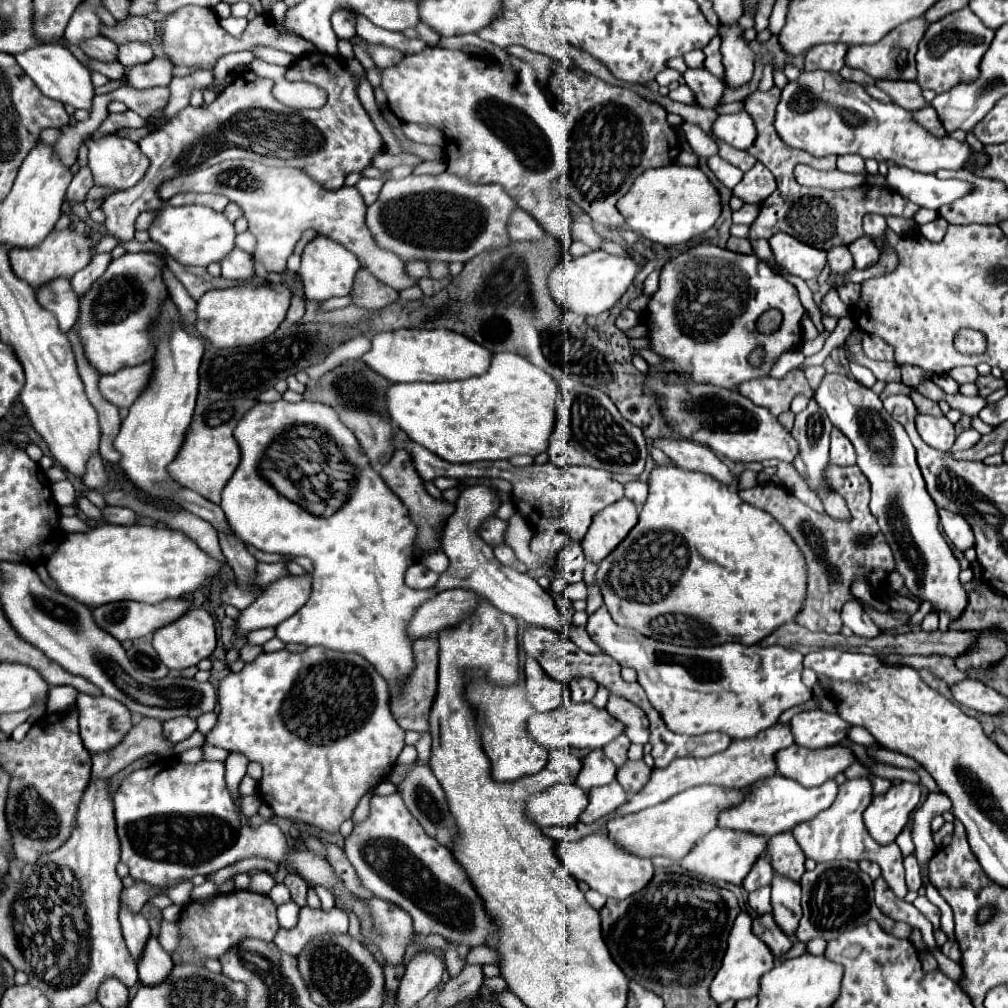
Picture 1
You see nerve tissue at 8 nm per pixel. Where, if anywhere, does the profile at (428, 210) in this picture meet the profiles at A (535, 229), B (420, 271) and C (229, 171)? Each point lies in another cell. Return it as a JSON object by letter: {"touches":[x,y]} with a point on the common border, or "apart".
{"A":{"touches":[507,223]},"B":{"touches":[417,260]},"C":{"touches":[375,243]}}

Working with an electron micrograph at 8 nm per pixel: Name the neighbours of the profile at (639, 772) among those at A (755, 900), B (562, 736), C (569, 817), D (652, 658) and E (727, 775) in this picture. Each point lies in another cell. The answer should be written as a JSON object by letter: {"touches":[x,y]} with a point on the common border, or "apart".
{"A":"apart","B":"apart","C":"apart","D":"apart","E":{"touches":[644,784]}}

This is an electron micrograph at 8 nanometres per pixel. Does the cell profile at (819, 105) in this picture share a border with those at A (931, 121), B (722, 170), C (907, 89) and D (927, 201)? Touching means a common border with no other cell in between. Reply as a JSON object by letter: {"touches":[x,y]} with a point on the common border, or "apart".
{"A":{"touches":[926,128]},"B":"apart","C":{"touches":[902,107]},"D":{"touches":[915,170]}}

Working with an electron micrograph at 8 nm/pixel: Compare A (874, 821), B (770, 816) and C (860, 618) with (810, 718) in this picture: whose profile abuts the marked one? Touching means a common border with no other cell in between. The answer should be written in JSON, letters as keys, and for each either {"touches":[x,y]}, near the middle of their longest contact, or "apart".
{"A":"apart","B":"apart","C":"apart"}

